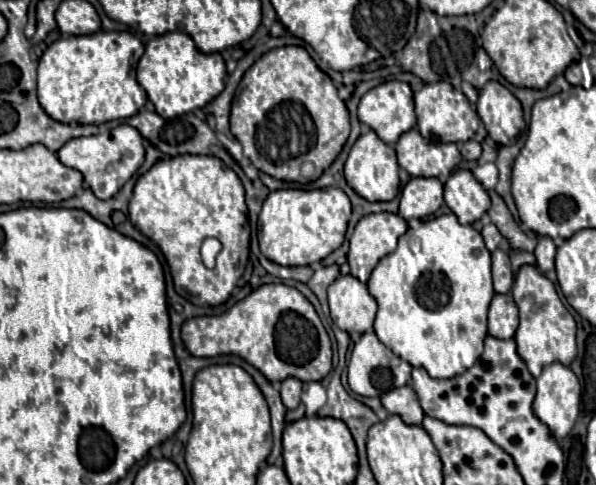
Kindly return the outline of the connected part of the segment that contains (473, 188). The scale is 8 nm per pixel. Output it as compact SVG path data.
M467 169L451 173L449 181L445 183L445 203L463 225L471 225L473 221L481 219L491 205L483 185Z

